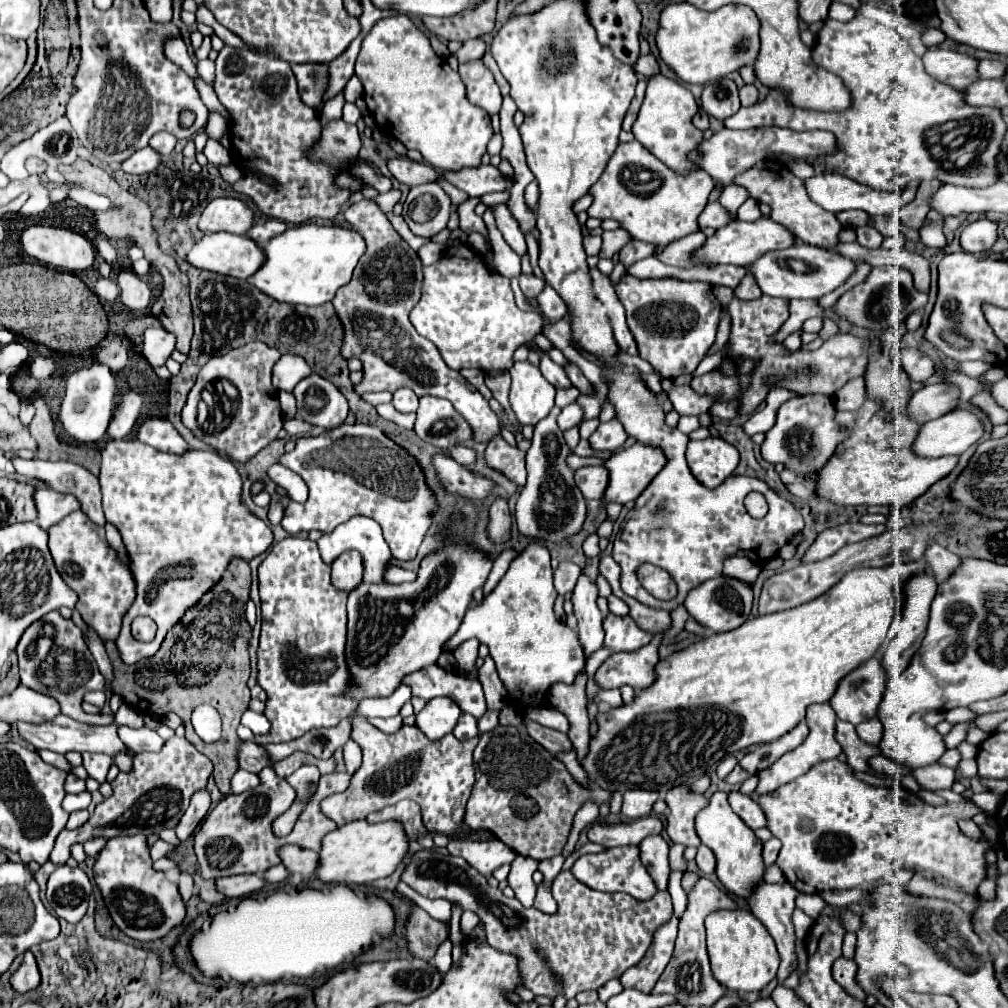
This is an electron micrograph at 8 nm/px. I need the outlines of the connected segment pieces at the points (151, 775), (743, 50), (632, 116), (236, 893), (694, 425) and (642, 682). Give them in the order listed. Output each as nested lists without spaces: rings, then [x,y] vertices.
[[[172,736],[164,742],[160,752],[140,752],[134,756],[130,772],[120,772],[112,782],[114,794],[102,800],[88,822],[72,832],[62,830],[56,838],[50,862],[60,866],[70,858],[70,846],[76,842],[86,842],[90,838],[102,836],[112,838],[118,834],[158,834],[164,828],[176,828],[180,816],[186,812],[190,796],[198,788],[206,788],[207,781],[213,772],[211,760],[198,752],[186,738]]]
[[[676,2],[676,4],[666,6],[660,14],[660,28],[656,34],[656,44],[660,50],[660,58],[676,72],[676,76],[682,82],[708,84],[708,82],[716,82],[718,78],[724,78],[730,72],[736,72],[744,64],[754,62],[754,58],[758,56],[758,50],[760,50],[758,32],[760,32],[760,20],[748,6],[728,4],[728,6],[718,8],[716,12],[706,12],[688,2],[680,2],[680,4]]]
[[[640,78],[640,80],[638,80],[638,86],[636,86],[636,96],[634,96],[634,100],[632,100],[632,104],[630,104],[628,112],[626,112],[624,124],[622,124],[622,130],[626,130],[626,132],[630,132],[634,120],[636,120],[636,114],[638,114],[638,110],[640,110],[640,106],[642,106],[642,100],[644,100],[644,90],[646,90],[646,80]]]
[[[242,874],[242,876],[226,876],[214,880],[216,890],[226,898],[244,898],[264,886],[262,876],[258,874]]]
[[[682,416],[678,422],[678,430],[684,434],[690,434],[692,430],[700,428],[700,418],[698,416]]]
[[[666,632],[656,634],[652,642],[634,652],[612,654],[594,674],[594,682],[602,688],[620,688],[624,684],[642,690],[654,682],[654,666],[658,662],[658,646]]]

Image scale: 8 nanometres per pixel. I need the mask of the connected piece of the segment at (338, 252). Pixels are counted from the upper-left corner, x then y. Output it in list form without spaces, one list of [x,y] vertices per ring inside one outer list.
[[[318,224],[290,226],[286,232],[262,246],[266,260],[258,272],[248,278],[248,284],[276,302],[320,306],[330,302],[336,290],[350,282],[352,270],[364,250],[366,244],[356,230]]]

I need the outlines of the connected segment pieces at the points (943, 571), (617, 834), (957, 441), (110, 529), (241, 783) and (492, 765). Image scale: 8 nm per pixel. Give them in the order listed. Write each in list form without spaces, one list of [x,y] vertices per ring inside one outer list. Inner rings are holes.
[[[932,542],[932,546],[928,546],[924,552],[924,562],[926,562],[926,568],[934,574],[934,578],[942,582],[952,574],[954,568],[958,568],[960,558],[950,550],[946,550],[944,546],[938,546],[936,542]]]
[[[644,816],[626,824],[592,824],[588,828],[588,840],[604,844],[608,848],[638,844],[642,838],[650,834],[660,834],[662,828],[664,822],[658,816]]]
[[[952,410],[920,426],[912,452],[922,458],[958,456],[982,438],[980,420],[966,410]]]
[[[106,522],[105,530],[106,536],[108,536],[108,542],[110,542],[110,546],[116,546],[116,548],[118,548],[118,552],[122,552],[124,544],[122,544],[122,538],[120,538],[120,532],[118,532],[118,529],[112,524]]]
[[[238,770],[232,780],[230,780],[230,794],[240,794],[240,792],[246,792],[250,788],[254,788],[258,784],[258,776],[256,774],[250,774],[246,770]]]
[[[496,726],[494,730],[490,730],[490,732],[486,732],[486,734],[480,734],[480,742],[478,742],[478,746],[476,746],[476,750],[474,750],[474,766],[476,766],[476,784],[474,784],[472,796],[470,796],[470,800],[468,800],[468,806],[466,806],[466,824],[472,826],[472,828],[490,830],[498,840],[502,840],[506,846],[510,846],[516,854],[520,854],[520,856],[530,856],[530,858],[534,858],[534,860],[538,860],[538,862],[540,862],[540,860],[546,860],[546,858],[552,858],[552,856],[556,856],[556,854],[562,854],[562,848],[566,846],[568,834],[570,834],[570,830],[572,830],[574,814],[584,806],[586,800],[592,800],[592,802],[596,802],[598,806],[610,802],[610,792],[604,792],[604,790],[598,790],[598,788],[594,788],[592,792],[590,792],[590,790],[582,790],[582,788],[570,778],[570,774],[566,772],[566,768],[564,768],[562,762],[554,760],[554,756],[552,756],[548,750],[544,750],[542,746],[538,746],[538,742],[534,742],[524,730],[518,730],[518,728],[502,728],[502,726]],[[522,780],[540,780],[540,782],[538,782],[538,784],[522,784]]]

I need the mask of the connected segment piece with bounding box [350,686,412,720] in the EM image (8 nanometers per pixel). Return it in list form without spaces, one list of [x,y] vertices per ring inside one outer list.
[[[398,686],[396,692],[388,698],[374,698],[374,700],[362,700],[360,706],[356,708],[356,712],[350,716],[350,720],[358,714],[362,716],[382,716],[382,718],[388,718],[388,716],[396,716],[402,708],[402,704],[406,700],[410,700],[412,696],[412,690],[410,686]]]

